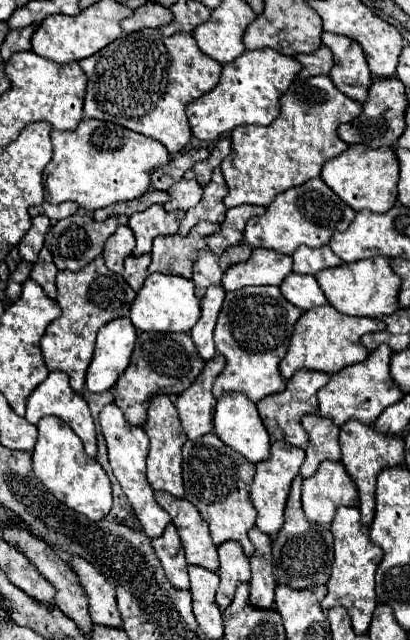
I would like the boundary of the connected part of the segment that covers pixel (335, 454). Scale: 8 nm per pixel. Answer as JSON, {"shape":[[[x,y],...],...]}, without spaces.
{"shape":[[[310,413],[302,417],[302,425],[306,433],[310,435],[310,441],[306,445],[306,459],[302,463],[302,477],[310,477],[324,459],[340,461],[340,445],[338,445],[338,433],[340,427],[332,423],[332,419],[322,417],[318,413]]]}

